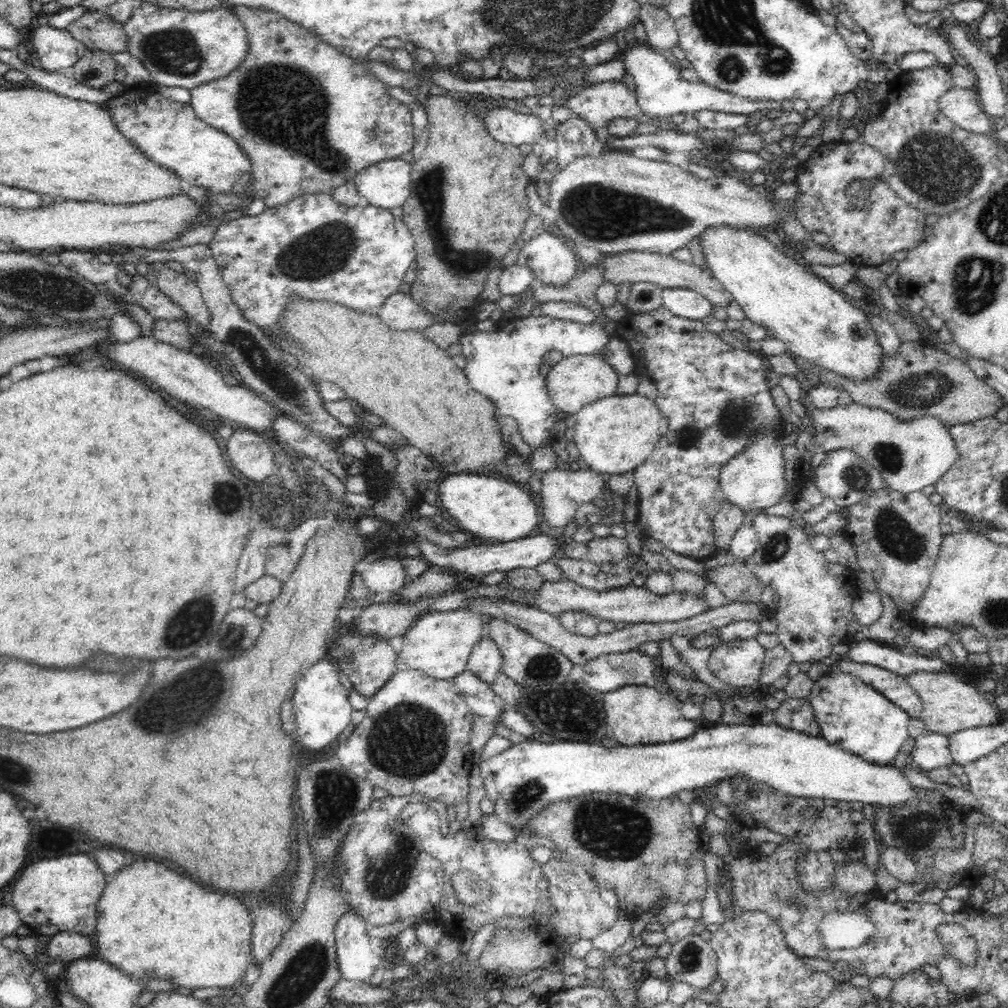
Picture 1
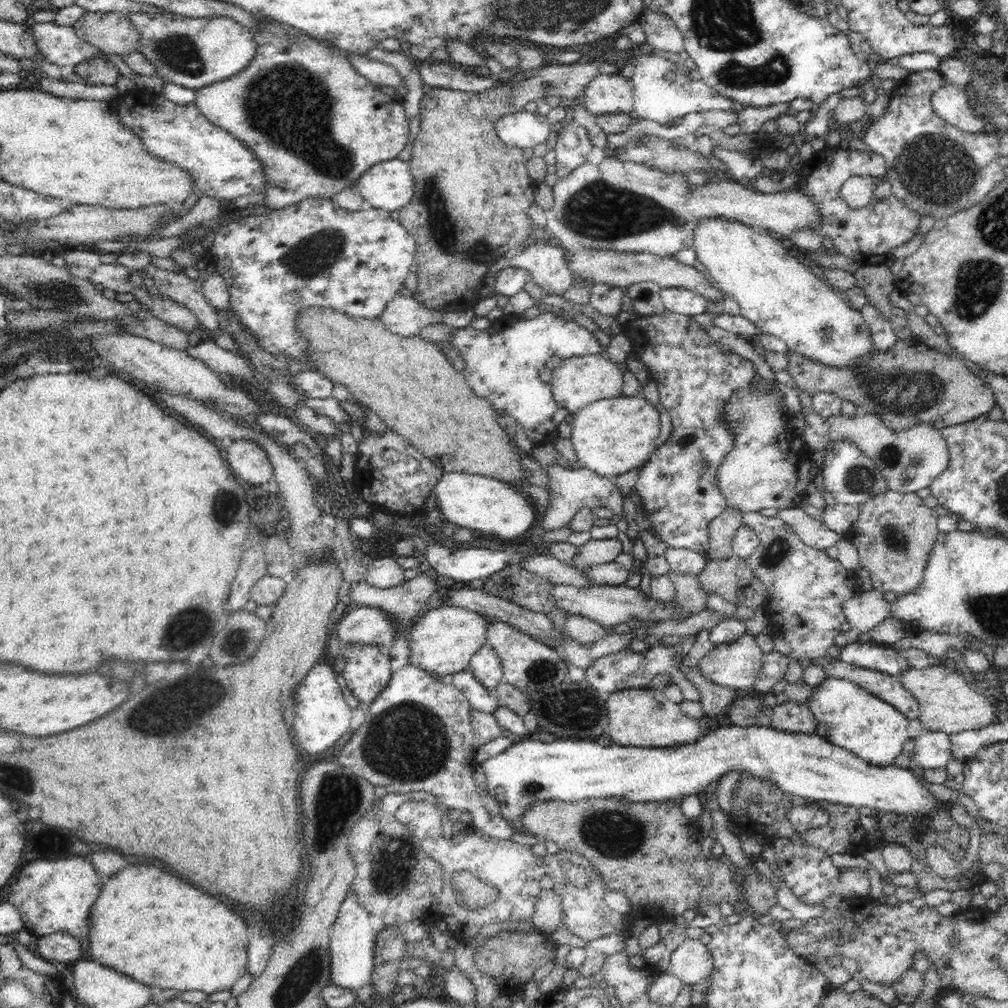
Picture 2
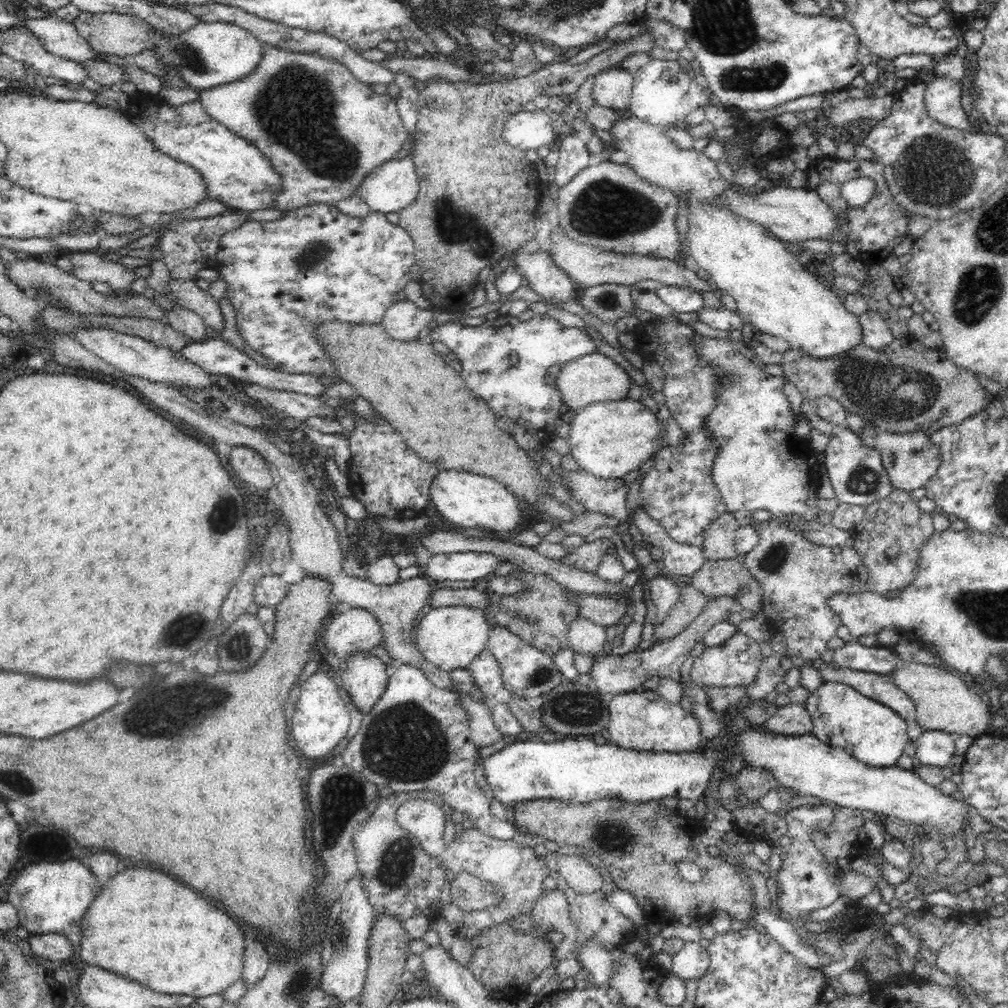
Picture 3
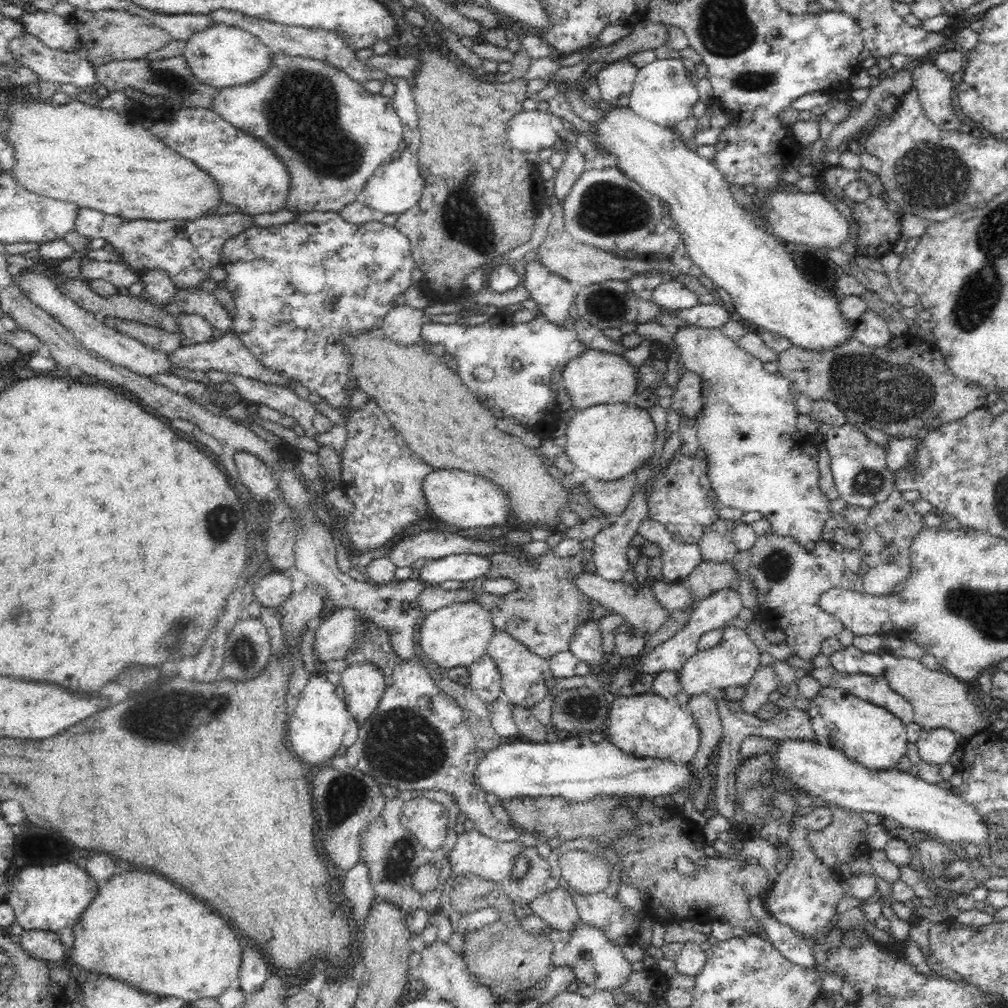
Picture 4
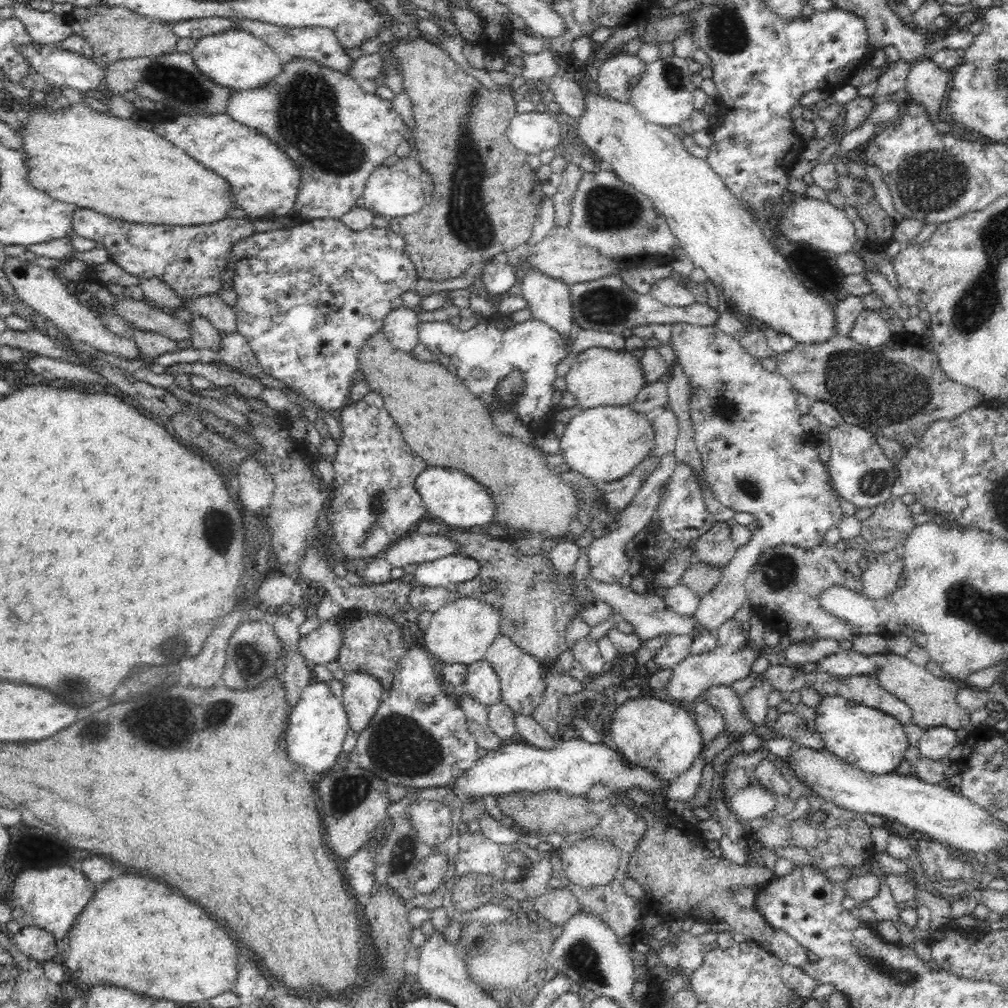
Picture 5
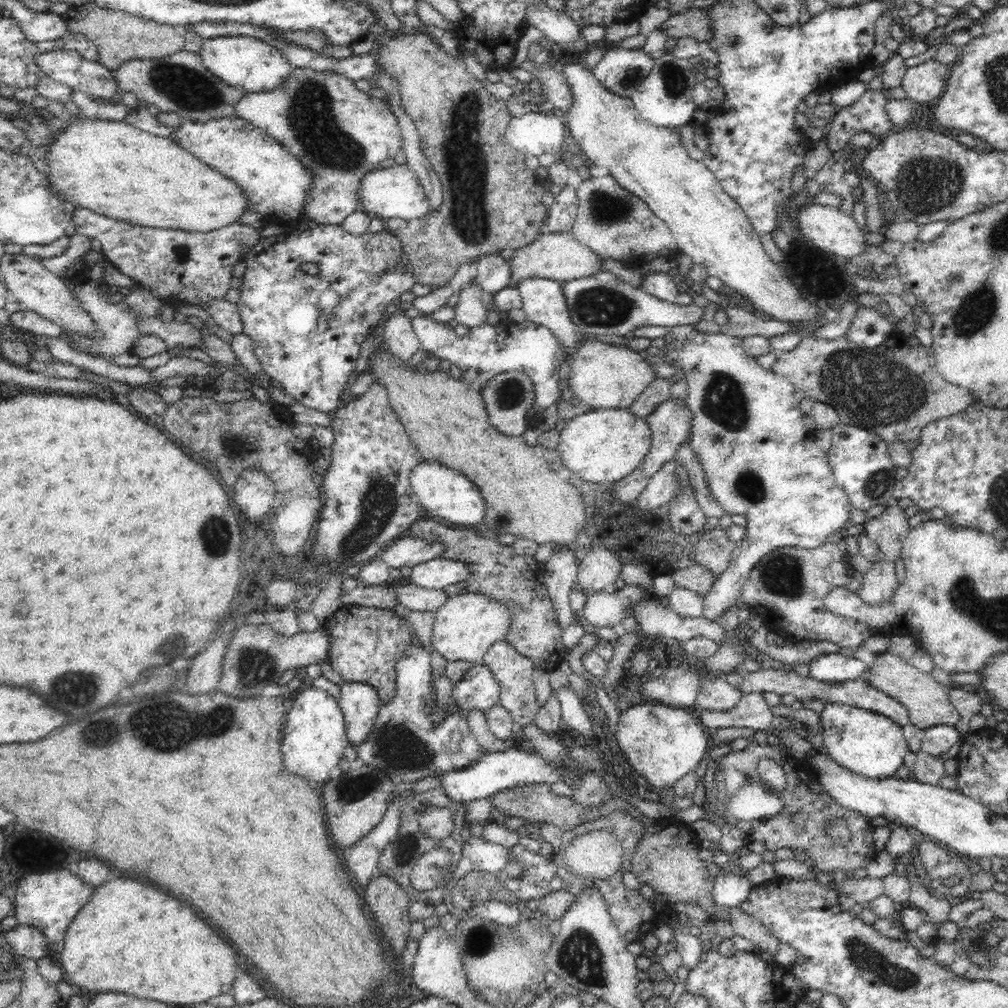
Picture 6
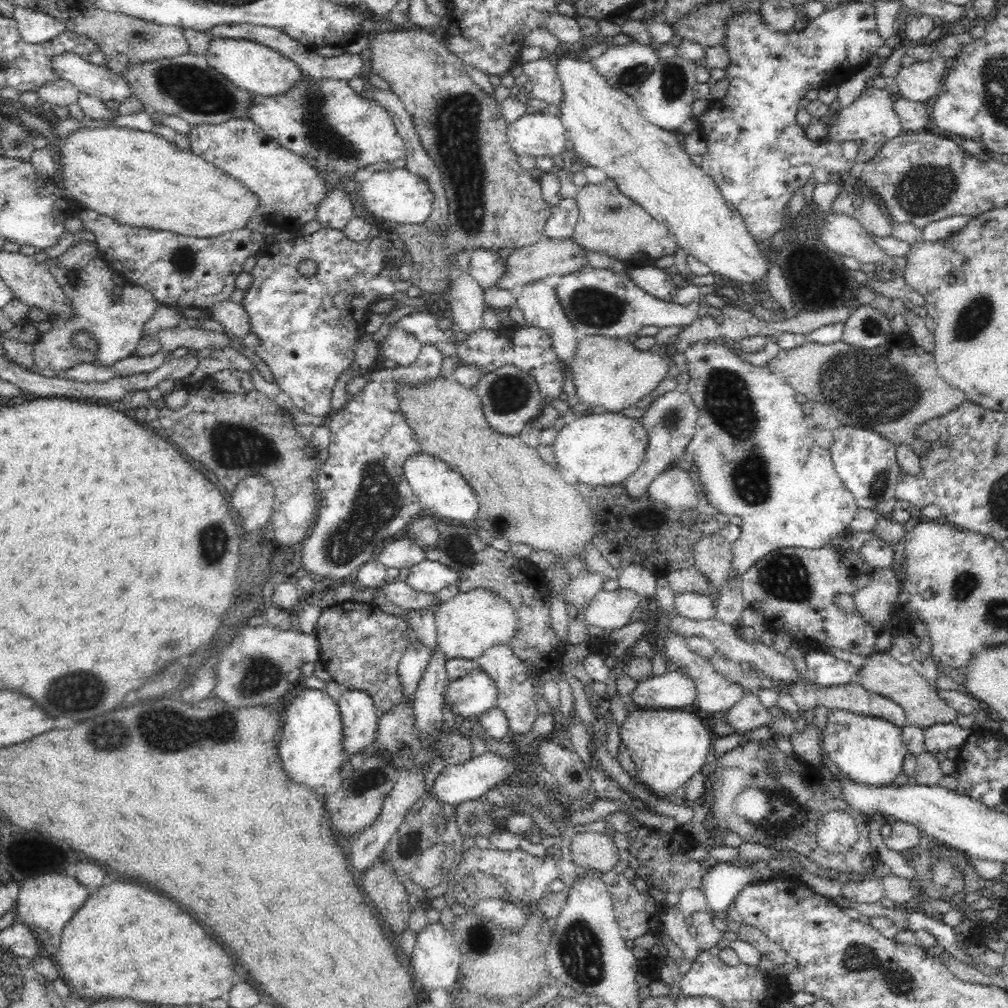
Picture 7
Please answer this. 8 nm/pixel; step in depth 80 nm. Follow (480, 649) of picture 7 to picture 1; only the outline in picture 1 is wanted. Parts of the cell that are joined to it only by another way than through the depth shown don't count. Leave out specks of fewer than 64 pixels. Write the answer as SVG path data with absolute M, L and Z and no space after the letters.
M468 609L424 612L404 633L400 654L405 657L407 668L422 671L438 680L453 679L462 674L474 644L486 635L486 625L482 624L479 615Z

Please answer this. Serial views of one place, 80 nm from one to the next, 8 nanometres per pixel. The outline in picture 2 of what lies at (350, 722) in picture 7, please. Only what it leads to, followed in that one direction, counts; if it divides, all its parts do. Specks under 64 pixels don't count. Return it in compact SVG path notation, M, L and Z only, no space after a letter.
M341 644L339 655L330 661L334 672L342 676L350 692L359 700L361 706L368 706L384 690L392 676L388 648L377 644Z

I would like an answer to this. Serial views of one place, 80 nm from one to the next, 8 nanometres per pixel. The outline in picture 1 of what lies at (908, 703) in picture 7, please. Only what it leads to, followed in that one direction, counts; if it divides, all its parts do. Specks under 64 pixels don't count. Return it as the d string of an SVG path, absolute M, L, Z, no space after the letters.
M952 671L915 672L905 679L922 699L923 709L919 719L923 721L927 731L948 737L949 734L967 728L990 726L1000 721L1002 713L994 705L990 696L979 692L974 684L966 683Z

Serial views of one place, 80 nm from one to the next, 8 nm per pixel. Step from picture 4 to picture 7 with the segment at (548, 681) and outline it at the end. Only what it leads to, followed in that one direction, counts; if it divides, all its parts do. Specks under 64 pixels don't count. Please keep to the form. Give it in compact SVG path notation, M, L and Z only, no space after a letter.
M502 644L485 650L476 660L476 666L482 669L495 682L498 689L495 707L504 711L507 716L511 738L521 737L528 732L537 717L536 702L534 701L535 679L530 675L528 662L518 658L510 645Z

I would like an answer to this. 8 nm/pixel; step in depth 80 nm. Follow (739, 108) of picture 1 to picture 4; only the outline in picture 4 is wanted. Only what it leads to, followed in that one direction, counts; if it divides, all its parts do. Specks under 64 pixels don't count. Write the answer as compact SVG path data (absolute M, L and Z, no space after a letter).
M681 58L656 59L639 68L629 96L629 108L656 125L675 129L679 122L691 116L692 108L698 102L696 79L684 67Z

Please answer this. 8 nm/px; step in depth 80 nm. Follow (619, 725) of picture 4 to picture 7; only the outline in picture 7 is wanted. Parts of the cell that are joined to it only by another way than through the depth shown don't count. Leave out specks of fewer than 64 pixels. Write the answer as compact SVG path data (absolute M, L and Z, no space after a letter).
M638 708L623 721L619 736L636 765L639 782L646 784L650 792L662 799L666 794L674 794L706 764L706 756L713 746L710 732L706 718L695 709Z

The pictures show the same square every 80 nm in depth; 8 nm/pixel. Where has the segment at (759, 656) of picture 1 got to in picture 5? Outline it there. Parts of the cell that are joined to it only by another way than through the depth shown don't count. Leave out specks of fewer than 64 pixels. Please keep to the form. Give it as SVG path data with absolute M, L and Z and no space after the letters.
M734 618L728 619L718 628L717 632L718 640L714 650L704 654L689 654L674 668L671 668L671 678L661 690L662 694L666 694L670 700L676 700L677 703L688 706L696 698L699 698L708 687L731 686L732 683L752 674L750 666L752 666L752 659L756 650L748 644L746 636L742 633L740 623Z

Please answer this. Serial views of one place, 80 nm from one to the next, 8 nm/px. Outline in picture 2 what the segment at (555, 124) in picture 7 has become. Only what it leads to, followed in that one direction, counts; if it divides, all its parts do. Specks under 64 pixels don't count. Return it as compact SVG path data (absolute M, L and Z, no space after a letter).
M524 110L498 118L495 128L502 142L509 147L533 149L548 140L554 127L546 115Z

